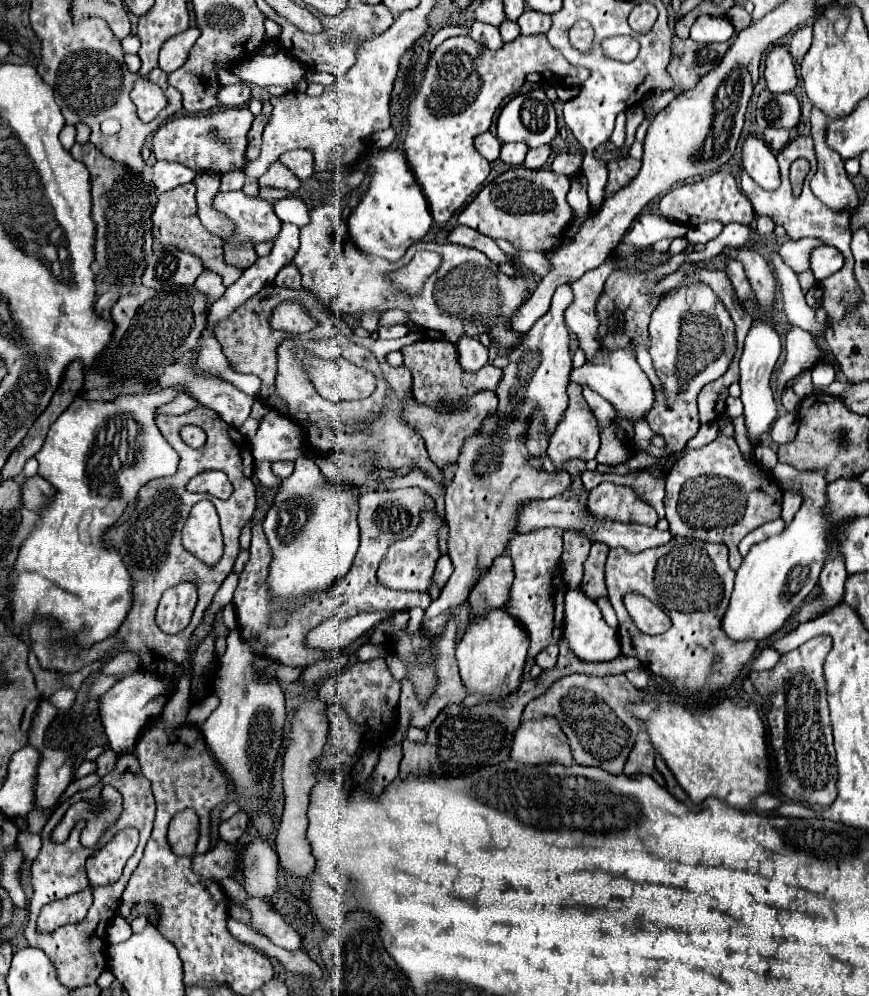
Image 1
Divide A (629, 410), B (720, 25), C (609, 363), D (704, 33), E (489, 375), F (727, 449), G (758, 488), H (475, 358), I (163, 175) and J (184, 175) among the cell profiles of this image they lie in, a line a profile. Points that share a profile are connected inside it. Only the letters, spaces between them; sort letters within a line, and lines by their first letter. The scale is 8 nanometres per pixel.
A C
B D
E
F G
H
I J

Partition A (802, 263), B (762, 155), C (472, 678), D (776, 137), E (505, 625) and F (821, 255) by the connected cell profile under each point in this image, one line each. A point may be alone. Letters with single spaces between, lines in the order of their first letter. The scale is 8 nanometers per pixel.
A
B
C E
D
F

